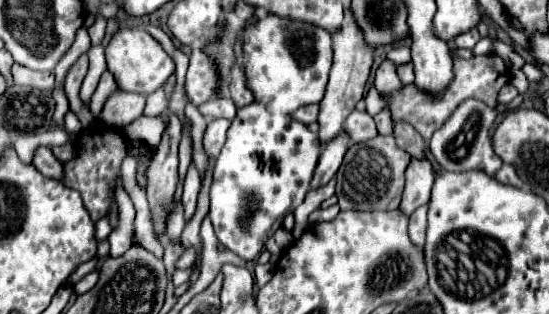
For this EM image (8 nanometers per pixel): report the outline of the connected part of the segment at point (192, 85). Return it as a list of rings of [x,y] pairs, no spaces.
[[[193,47],[185,87],[195,105],[205,103],[215,91],[217,77],[215,77],[215,67],[211,65],[213,65],[211,59],[199,47]]]

